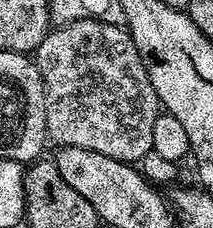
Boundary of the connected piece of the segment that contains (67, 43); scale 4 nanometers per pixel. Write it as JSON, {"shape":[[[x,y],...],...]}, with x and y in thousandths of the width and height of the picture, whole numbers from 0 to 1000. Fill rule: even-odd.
{"shape":[[[352,88],[249,118],[169,206],[160,259],[207,364],[225,614],[249,636],[441,658],[606,711],[653,711],[709,667],[704,588],[761,461],[610,149],[568,110]]]}

